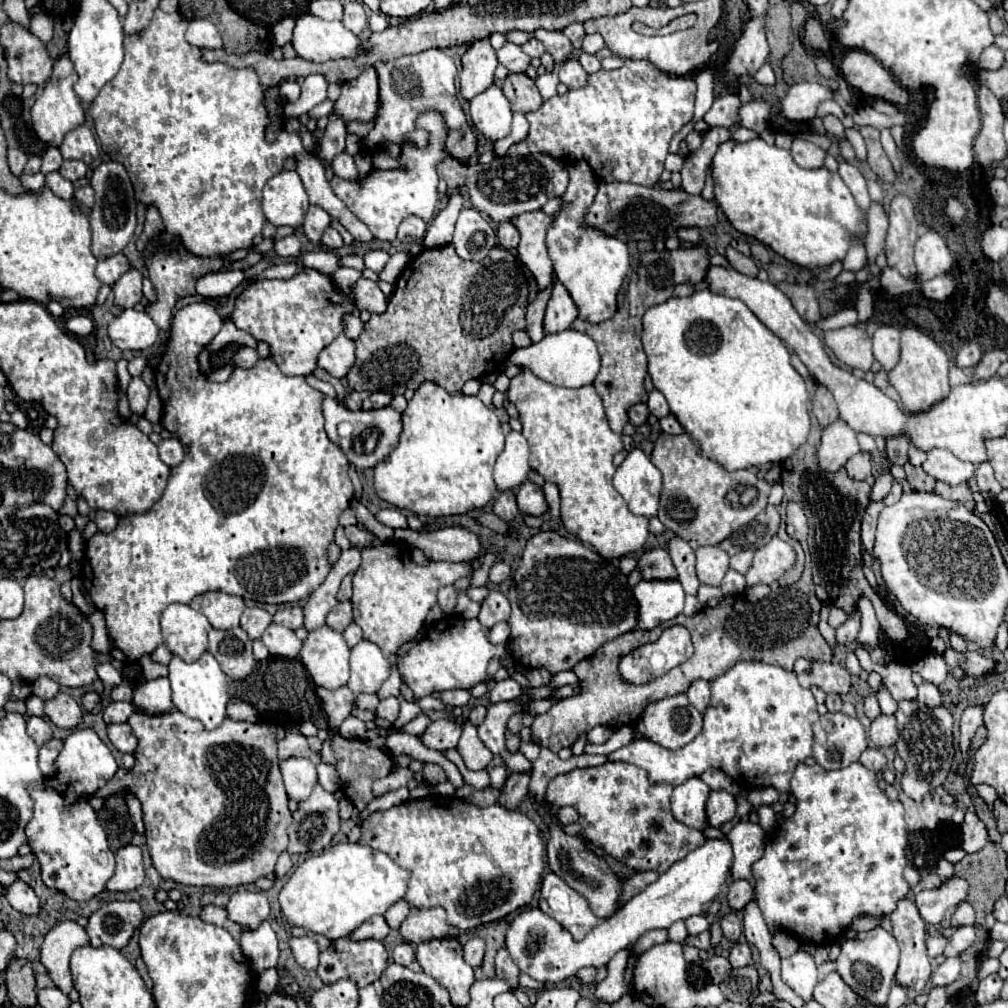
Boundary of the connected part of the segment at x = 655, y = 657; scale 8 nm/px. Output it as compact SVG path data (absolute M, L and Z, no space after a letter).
M673 625L669 631L663 631L661 639L655 643L639 645L635 651L623 655L617 671L627 683L649 683L685 663L691 657L691 651L691 635L687 635L687 629Z

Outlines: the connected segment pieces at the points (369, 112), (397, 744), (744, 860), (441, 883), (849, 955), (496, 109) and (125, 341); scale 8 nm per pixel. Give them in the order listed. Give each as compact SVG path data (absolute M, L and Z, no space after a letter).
M367 67L351 83L343 83L341 97L335 101L333 113L343 121L361 121L367 123L375 117L377 111L377 73L373 67Z
M391 727L383 751L385 751L387 755L391 755L391 757L399 757L399 755L405 753L405 755L417 759L417 761L423 761L423 763L439 763L439 765L445 769L445 773L447 773L449 781L453 783L453 787L455 787L455 789L457 789L457 787L463 787L463 777L461 777L459 769L457 769L441 751L431 751L431 749L427 749L427 747L421 743L421 739L415 737L415 735L409 735L409 733L405 733L405 731L399 731L399 729Z
M739 821L731 833L727 835L731 839L731 845L733 845L733 853L735 853L735 863L733 863L733 879L751 879L753 883L753 877L751 877L751 863L755 863L755 859L759 859L759 855L763 855L763 843L767 839L767 833L755 825L755 823L749 823L749 821Z
M431 795L431 797L427 797L427 799L417 799L417 801L411 799L411 801L405 801L405 803L397 805L397 807L387 809L387 811L377 811L377 813L373 813L371 817L367 817L367 819L363 821L361 843L363 843L363 845L369 845L369 847L373 847L373 849L379 849L379 851L383 851L383 853L387 853L397 865L407 867L407 869L411 871L409 889L407 889L405 899L407 899L413 907L417 907L417 909L421 909L421 907L443 907L443 909L447 909L447 921L449 921L449 925L453 925L453 927L457 927L457 929L465 929L465 931L467 931L467 929L475 929L475 927L479 927L479 925L483 925L483 923L489 923L489 921L499 921L499 919L503 919L505 915L509 915L509 913L517 911L519 907L527 905L527 903L533 899L533 893L537 891L537 881L541 881L541 875L545 869L544 842L540 837L540 831L537 829L537 825L535 825L527 815L523 815L521 811L507 811L507 809L499 807L499 803L495 803L495 805L491 805L491 807L479 809L479 807L475 807L475 805L471 805L471 803L465 803L465 801L457 799L457 797L453 797L453 799L451 799L451 797L443 799L443 797L439 797L439 795Z
M883 927L859 933L857 939L845 941L841 947L841 955L837 959L837 973L843 977L843 981L863 999L867 999L871 1005L885 1005L885 997L891 991L895 971L899 963L899 945L891 933L887 933Z
M491 83L483 93L475 95L469 103L471 103L471 119L477 131L481 131L491 141L509 135L511 107L497 83Z
M125 309L111 321L109 337L123 351L145 351L159 339L159 329L145 311Z

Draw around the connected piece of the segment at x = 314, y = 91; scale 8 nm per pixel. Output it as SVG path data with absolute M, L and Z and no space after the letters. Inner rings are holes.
M307 75L301 83L301 97L285 105L285 117L299 117L327 99L327 81L323 75Z

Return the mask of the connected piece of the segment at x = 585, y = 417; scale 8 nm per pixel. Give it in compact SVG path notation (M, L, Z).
M523 369L511 379L507 397L519 411L523 435L531 447L529 467L559 487L563 527L583 543L591 543L605 559L639 551L649 535L649 519L633 515L611 483L613 457L623 449L623 441L619 433L611 431L595 387L565 389Z

